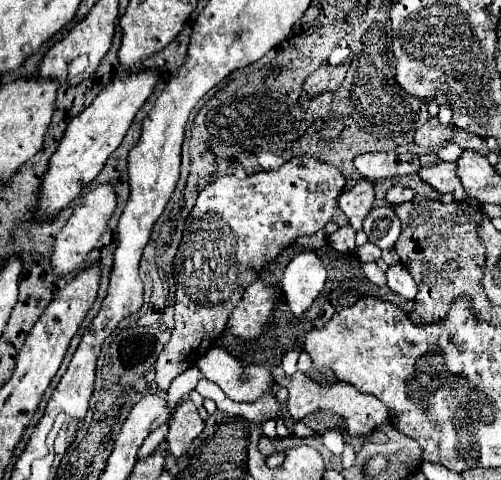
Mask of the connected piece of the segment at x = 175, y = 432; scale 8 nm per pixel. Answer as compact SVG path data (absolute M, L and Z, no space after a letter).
M190 398L180 400L176 406L176 414L170 422L170 432L166 436L166 444L172 456L180 458L202 430L204 430L204 420L198 416L192 400Z

